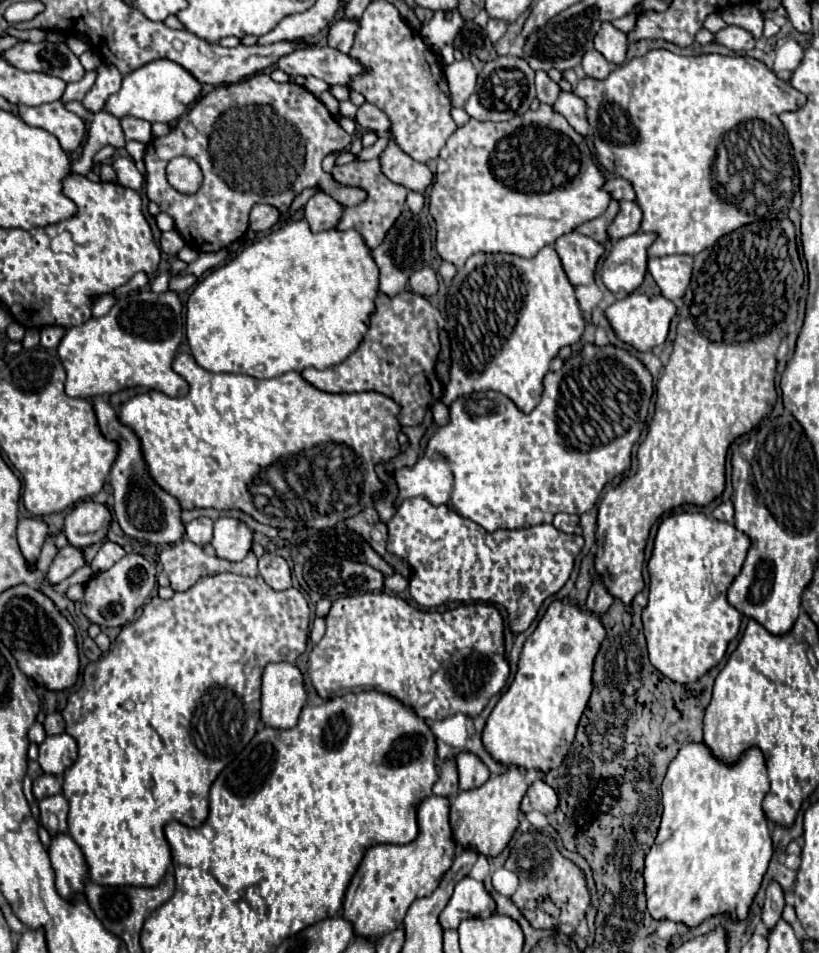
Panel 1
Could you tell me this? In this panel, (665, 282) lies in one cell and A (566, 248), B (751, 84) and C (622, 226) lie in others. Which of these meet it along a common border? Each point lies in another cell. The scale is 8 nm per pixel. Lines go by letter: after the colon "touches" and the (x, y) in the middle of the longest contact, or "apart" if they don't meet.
A: apart
B: touches (671, 254)
C: apart

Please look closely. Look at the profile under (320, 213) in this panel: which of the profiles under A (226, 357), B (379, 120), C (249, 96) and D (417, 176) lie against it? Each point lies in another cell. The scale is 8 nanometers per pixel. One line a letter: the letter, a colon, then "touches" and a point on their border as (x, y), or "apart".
A: touches (318, 231)
B: apart
C: touches (332, 197)
D: apart

